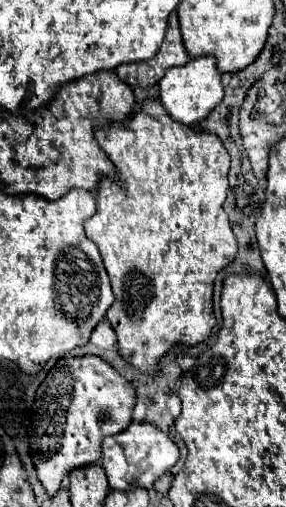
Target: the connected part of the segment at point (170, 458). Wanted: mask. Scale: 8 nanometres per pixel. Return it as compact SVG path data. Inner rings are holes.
M133 421L125 431L103 439L103 457L101 467L105 469L107 481L115 491L129 489L151 489L153 483L165 475L179 461L179 449L171 437L149 423Z

